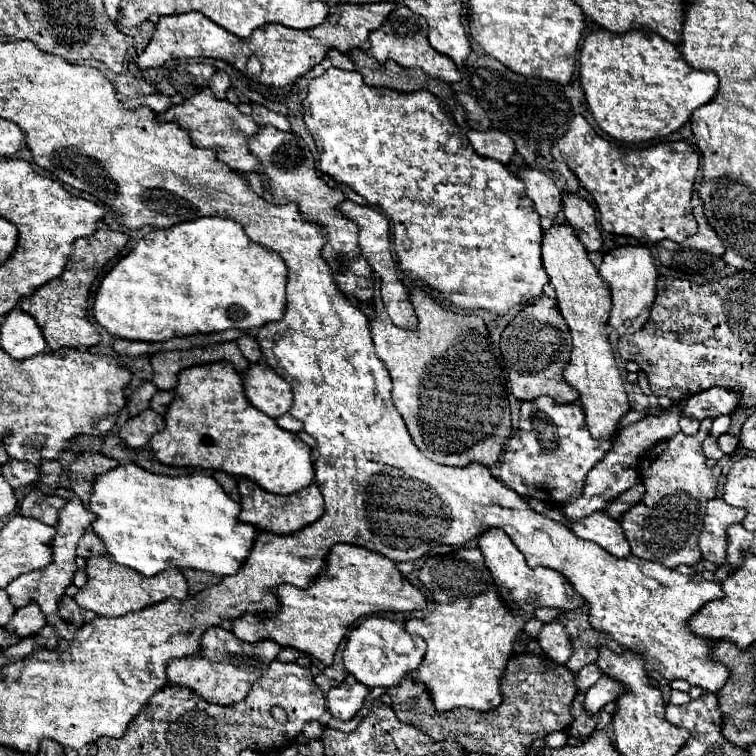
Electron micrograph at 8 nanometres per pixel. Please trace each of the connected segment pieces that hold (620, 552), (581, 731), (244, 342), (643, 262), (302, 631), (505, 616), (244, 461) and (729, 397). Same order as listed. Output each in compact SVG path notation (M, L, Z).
M594 512L580 520L564 520L564 524L576 536L598 544L600 548L604 548L606 552L610 552L618 558L624 558L630 554L630 544L624 538L622 526L614 518L606 516L604 512Z
M578 692L576 698L574 698L574 704L572 704L572 716L574 716L574 722L572 726L566 730L570 736L578 738L578 736L590 736L598 722L600 722L600 716L594 714L594 716L588 716L586 710L584 710L584 696L586 692Z
M244 334L244 336L238 340L238 346L240 346L240 350L242 350L244 358L246 358L250 364L256 364L256 362L260 362L260 360L262 360L260 346L258 346L258 342L256 342L252 336Z
M642 244L638 246L620 246L604 254L600 264L600 276L608 282L612 292L612 310L610 310L610 326L620 334L634 334L636 330L644 328L650 316L650 308L656 298L656 280L658 270L650 250Z
M336 544L330 550L326 568L308 590L298 590L284 584L276 588L274 594L280 600L280 612L244 614L244 618L236 618L232 622L232 632L244 642L258 642L268 638L280 646L296 648L314 656L324 666L332 666L338 644L358 618L378 612L424 610L428 604L426 596L408 582L408 578L390 558L348 544Z
M458 548L452 554L426 560L426 564L420 570L420 580L426 586L426 590L430 590L434 596L434 612L422 620L406 622L406 630L410 634L422 636L428 644L428 650L420 668L412 672L410 678L420 684L426 684L428 692L432 692L432 702L442 712L452 708L462 708L462 706L480 710L480 712L498 708L502 702L500 678L504 676L508 660L514 654L512 646L526 622L522 620L520 614L514 614L504 606L496 590L496 584L492 580L492 574L484 564L484 556L480 548Z
M230 362L186 368L178 374L172 404L164 414L165 428L152 436L156 458L168 466L222 470L254 480L272 494L292 494L314 480L310 448L296 434L284 432L274 418L256 410L244 396L242 376Z
M716 386L716 388L688 396L682 414L696 416L698 420L728 416L740 406L740 400L742 400L740 390L728 390L728 388Z

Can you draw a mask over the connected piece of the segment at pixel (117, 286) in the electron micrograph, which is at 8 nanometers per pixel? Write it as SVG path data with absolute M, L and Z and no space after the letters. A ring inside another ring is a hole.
M196 218L146 234L136 248L104 276L94 300L94 318L114 338L144 342L222 332L226 328L260 328L282 320L286 310L286 276L286 262L260 244L252 244L232 218Z

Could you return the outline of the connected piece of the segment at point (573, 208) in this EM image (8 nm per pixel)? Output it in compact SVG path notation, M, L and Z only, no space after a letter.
M564 196L566 222L576 230L588 252L602 250L602 236L596 226L596 210L582 196Z

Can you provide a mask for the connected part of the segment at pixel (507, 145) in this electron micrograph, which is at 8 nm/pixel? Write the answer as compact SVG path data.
M490 128L490 130L484 130L484 132L468 130L468 140L474 146L478 156L494 158L502 164L508 164L512 154L516 152L512 138L506 136L504 132L500 132L498 128Z

